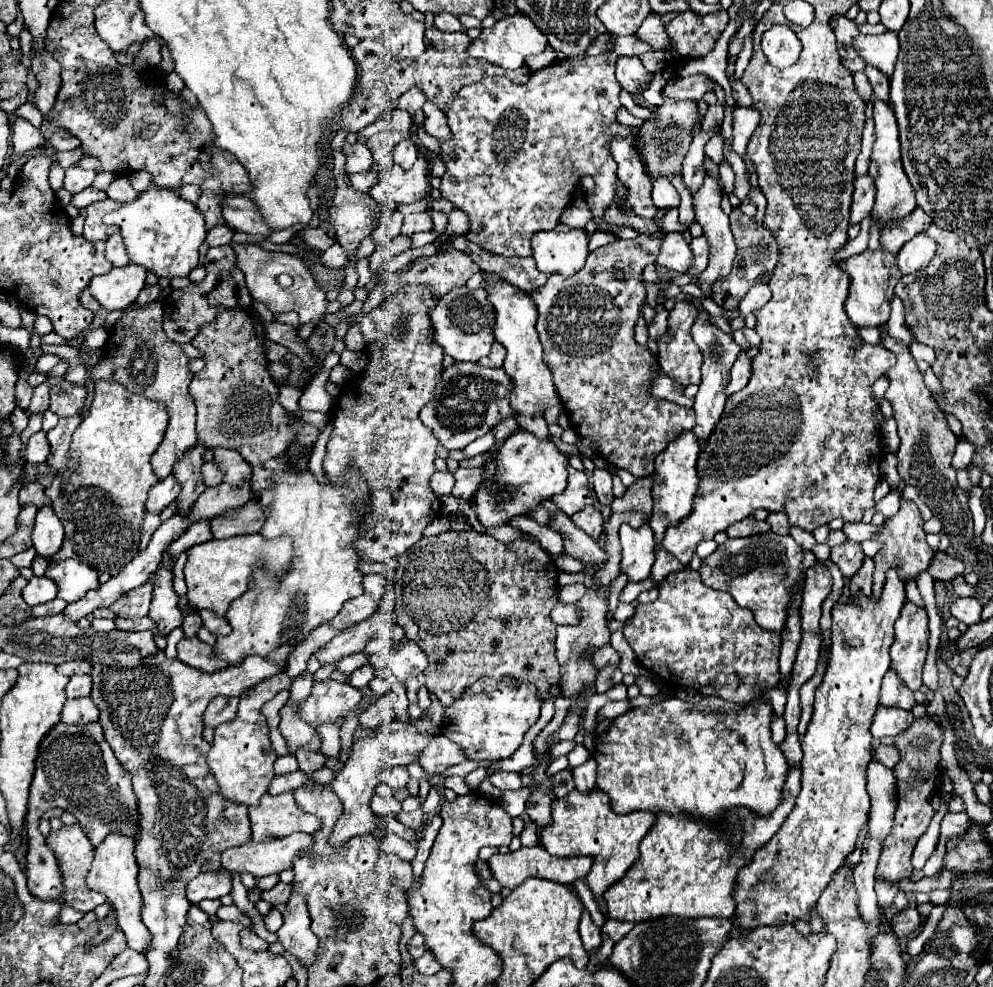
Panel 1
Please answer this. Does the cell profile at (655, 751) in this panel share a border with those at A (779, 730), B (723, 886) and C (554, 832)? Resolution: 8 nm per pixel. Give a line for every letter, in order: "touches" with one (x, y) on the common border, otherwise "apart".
A: touches (771, 732)
B: touches (732, 808)
C: touches (616, 812)

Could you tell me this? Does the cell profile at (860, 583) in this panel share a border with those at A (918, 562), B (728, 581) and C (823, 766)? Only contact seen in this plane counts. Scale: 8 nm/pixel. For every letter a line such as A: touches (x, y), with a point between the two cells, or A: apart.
A: touches (872, 578)
B: apart
C: touches (862, 595)

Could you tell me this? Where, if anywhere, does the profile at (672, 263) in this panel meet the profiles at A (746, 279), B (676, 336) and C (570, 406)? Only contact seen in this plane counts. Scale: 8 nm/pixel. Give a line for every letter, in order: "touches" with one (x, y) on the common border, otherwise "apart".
A: apart
B: apart
C: touches (659, 249)

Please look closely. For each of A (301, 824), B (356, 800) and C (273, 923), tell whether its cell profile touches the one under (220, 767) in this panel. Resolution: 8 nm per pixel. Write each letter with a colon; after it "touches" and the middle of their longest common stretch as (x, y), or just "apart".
A: touches (259, 800)
B: apart
C: apart

